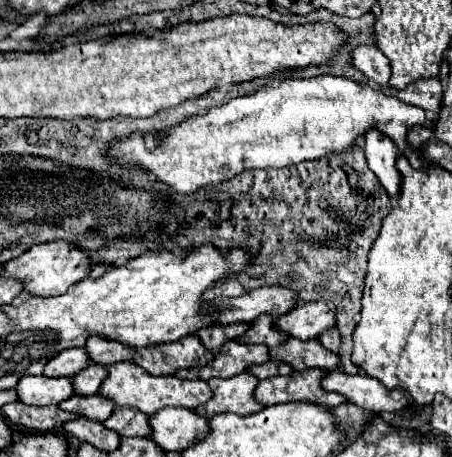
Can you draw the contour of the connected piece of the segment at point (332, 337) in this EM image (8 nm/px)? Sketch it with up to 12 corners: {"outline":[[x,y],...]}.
{"outline":[[336,328],[326,330],[322,338],[324,348],[338,354],[342,338]]}

